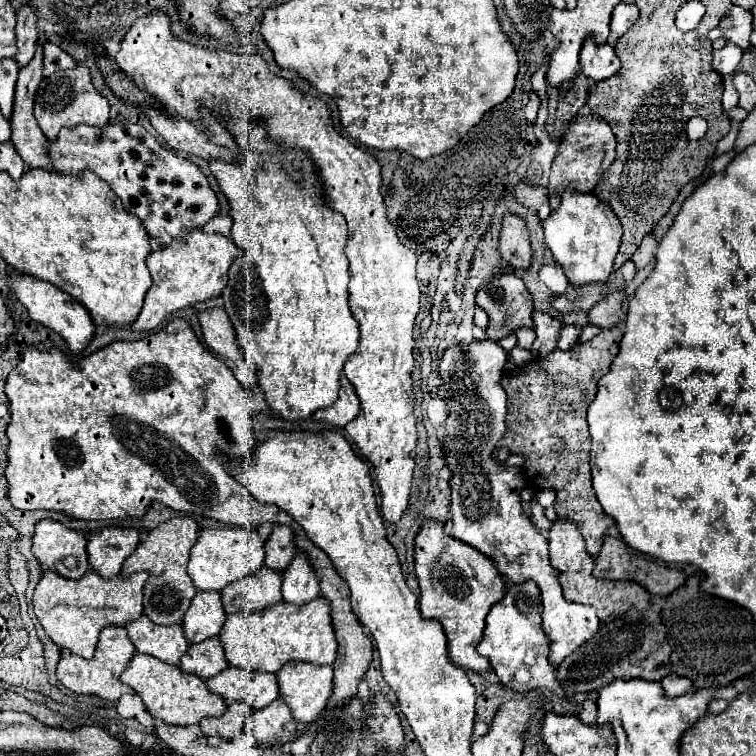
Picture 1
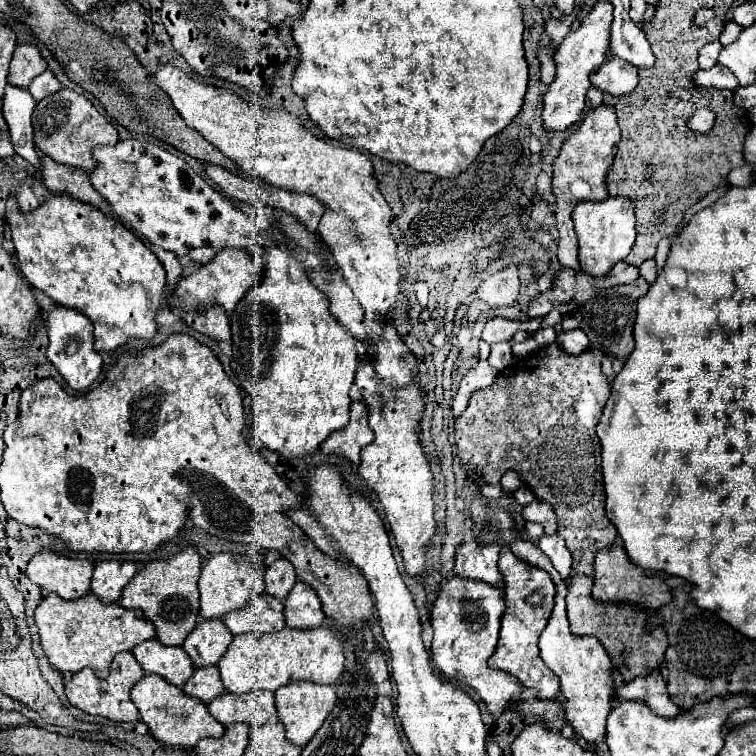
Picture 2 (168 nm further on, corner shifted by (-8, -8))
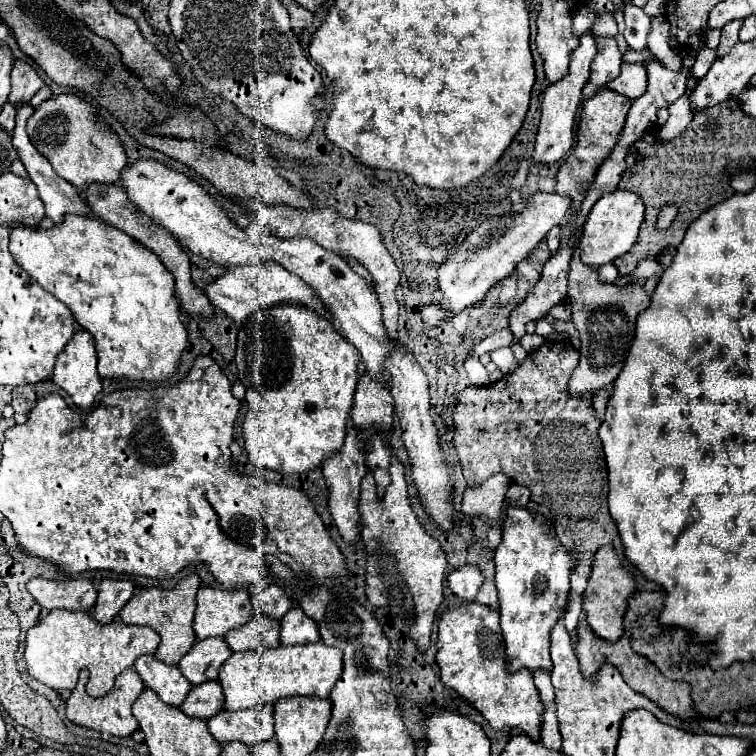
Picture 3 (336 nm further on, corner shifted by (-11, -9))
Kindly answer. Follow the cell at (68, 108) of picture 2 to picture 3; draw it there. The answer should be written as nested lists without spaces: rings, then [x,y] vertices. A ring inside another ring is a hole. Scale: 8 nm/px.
[[[56,95],[44,101],[32,117],[28,117],[26,133],[32,145],[52,163],[54,171],[70,181],[78,189],[86,189],[92,183],[112,185],[120,179],[126,167],[126,153],[114,133],[106,133],[98,119],[98,111],[76,95]]]

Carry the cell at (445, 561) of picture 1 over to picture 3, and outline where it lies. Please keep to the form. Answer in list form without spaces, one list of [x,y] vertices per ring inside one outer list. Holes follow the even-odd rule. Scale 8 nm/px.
[[[462,603],[460,607],[448,609],[438,623],[438,653],[436,663],[440,667],[440,681],[454,689],[470,707],[484,715],[494,731],[522,731],[532,741],[540,741],[540,725],[542,715],[546,711],[540,693],[532,681],[532,673],[528,669],[520,669],[516,673],[506,671],[506,647],[500,629],[500,615],[482,603]]]

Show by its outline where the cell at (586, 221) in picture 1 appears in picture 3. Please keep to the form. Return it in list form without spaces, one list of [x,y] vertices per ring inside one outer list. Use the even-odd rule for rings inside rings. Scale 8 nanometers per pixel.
[[[616,189],[606,193],[596,201],[592,207],[586,223],[584,223],[584,237],[580,237],[580,259],[590,267],[600,267],[604,263],[614,261],[616,257],[628,253],[636,243],[640,225],[644,221],[644,203],[640,195],[632,191]]]

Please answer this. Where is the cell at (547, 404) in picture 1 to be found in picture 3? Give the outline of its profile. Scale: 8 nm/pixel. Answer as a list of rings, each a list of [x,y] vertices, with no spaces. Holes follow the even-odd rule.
[[[546,341],[542,347],[534,349],[528,353],[528,357],[522,361],[522,365],[510,373],[510,375],[504,375],[500,381],[492,383],[492,385],[486,385],[486,387],[466,387],[458,393],[456,397],[456,407],[454,407],[454,447],[456,447],[456,453],[460,457],[460,463],[462,463],[462,471],[464,471],[464,479],[468,483],[468,487],[478,487],[482,481],[486,481],[488,477],[496,475],[496,473],[504,473],[506,477],[510,477],[514,483],[518,485],[524,485],[532,491],[532,501],[534,503],[540,503],[544,505],[550,515],[554,517],[554,527],[556,527],[556,535],[558,539],[572,551],[572,555],[576,557],[576,567],[574,571],[578,575],[584,575],[588,577],[590,575],[590,569],[592,569],[592,561],[594,561],[594,553],[604,547],[604,545],[610,545],[612,539],[618,535],[616,531],[616,523],[614,519],[610,517],[608,513],[608,505],[606,505],[606,493],[608,493],[608,481],[606,481],[606,461],[604,461],[604,452],[602,449],[602,441],[598,437],[598,419],[594,417],[594,409],[592,409],[592,397],[586,395],[582,399],[574,399],[570,393],[568,393],[568,377],[572,375],[572,369],[576,367],[578,363],[578,351],[572,347],[570,341]]]

